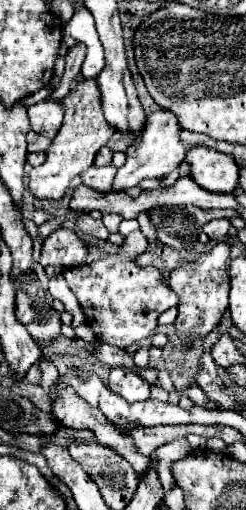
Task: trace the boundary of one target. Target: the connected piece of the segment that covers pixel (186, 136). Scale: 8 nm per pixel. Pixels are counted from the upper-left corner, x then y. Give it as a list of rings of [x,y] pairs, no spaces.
[[[182,130],[180,132],[180,140],[186,148],[194,148],[194,146],[202,146],[202,136],[196,134],[196,132],[188,132],[188,130]]]

